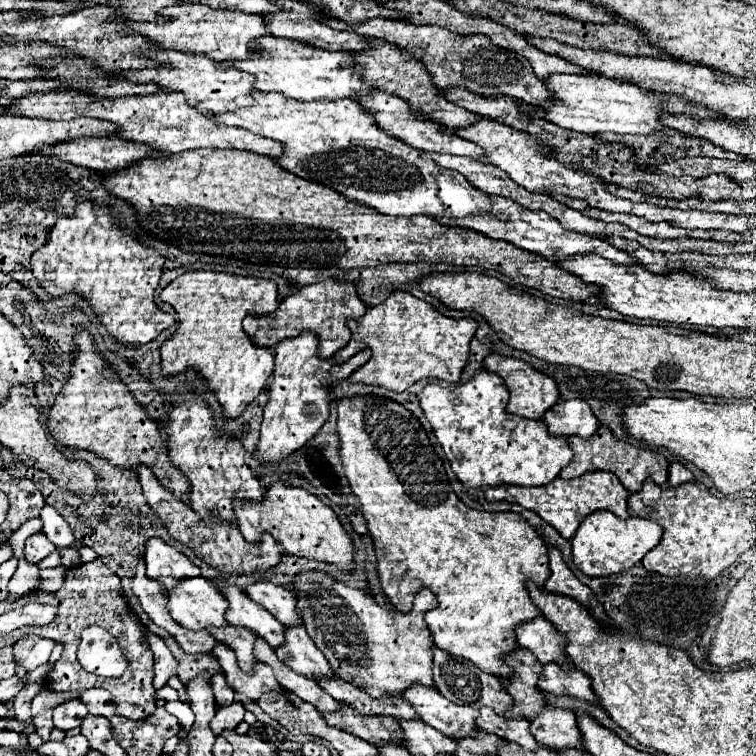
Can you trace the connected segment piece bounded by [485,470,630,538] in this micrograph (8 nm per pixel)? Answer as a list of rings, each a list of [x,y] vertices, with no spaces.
[[[588,472],[580,478],[572,478],[572,480],[554,480],[546,486],[524,487],[524,486],[498,486],[487,488],[485,498],[488,502],[512,502],[512,504],[520,504],[526,510],[536,512],[544,522],[548,522],[550,526],[554,526],[558,530],[558,534],[562,538],[572,538],[576,528],[580,526],[580,522],[584,520],[584,516],[590,516],[592,512],[598,510],[608,510],[612,514],[616,514],[618,518],[628,518],[628,506],[626,506],[626,498],[628,498],[628,490],[620,484],[620,480],[610,474],[610,472]]]

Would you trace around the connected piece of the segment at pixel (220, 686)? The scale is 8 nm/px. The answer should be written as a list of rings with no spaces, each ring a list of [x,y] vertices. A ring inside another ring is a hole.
[[[224,674],[212,676],[212,688],[214,688],[214,698],[218,706],[230,706],[234,700],[234,690],[226,684]]]

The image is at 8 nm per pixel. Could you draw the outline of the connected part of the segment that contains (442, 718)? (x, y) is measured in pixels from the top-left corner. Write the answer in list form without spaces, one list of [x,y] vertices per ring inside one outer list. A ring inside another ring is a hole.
[[[420,684],[408,688],[402,696],[420,712],[422,722],[436,728],[444,736],[450,736],[452,740],[476,736],[476,718],[480,714],[476,708],[458,706],[446,700],[436,688],[422,688]]]

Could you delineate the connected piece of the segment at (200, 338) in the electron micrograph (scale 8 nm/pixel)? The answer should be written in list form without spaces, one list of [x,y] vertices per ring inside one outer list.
[[[186,272],[180,278],[172,280],[160,294],[162,302],[168,302],[178,314],[176,332],[168,342],[162,344],[162,376],[176,376],[186,370],[196,370],[208,384],[208,390],[214,392],[216,400],[224,410],[224,418],[238,418],[246,410],[246,406],[264,390],[266,380],[274,370],[274,348],[258,348],[250,342],[246,332],[242,330],[242,320],[246,316],[264,316],[278,308],[278,292],[276,284],[270,280],[258,278],[244,278],[244,276],[230,276],[222,272]]]

